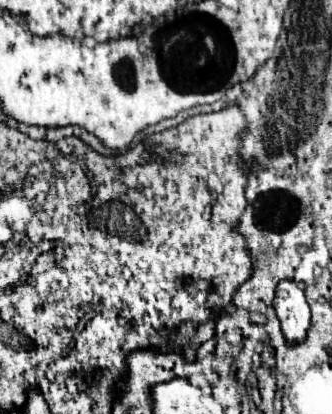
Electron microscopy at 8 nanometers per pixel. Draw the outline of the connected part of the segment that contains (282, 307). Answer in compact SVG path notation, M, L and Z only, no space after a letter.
M281 281L273 301L275 313L281 321L281 331L287 345L299 345L307 339L311 327L311 313L305 293L293 281Z

